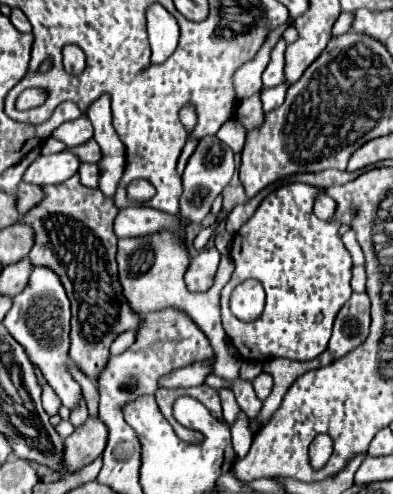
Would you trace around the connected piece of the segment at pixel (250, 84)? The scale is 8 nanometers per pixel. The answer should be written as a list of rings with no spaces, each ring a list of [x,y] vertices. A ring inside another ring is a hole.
[[[285,22],[281,26],[277,26],[269,36],[267,40],[263,42],[263,46],[259,48],[259,52],[255,54],[255,58],[251,62],[245,62],[243,66],[239,66],[233,74],[233,90],[235,90],[235,96],[237,100],[245,100],[257,92],[261,92],[263,88],[263,82],[261,82],[261,76],[263,76],[263,70],[267,68],[269,64],[269,56],[271,56],[271,50],[273,46],[277,44],[277,40],[283,36],[283,32],[291,26],[291,22]]]

